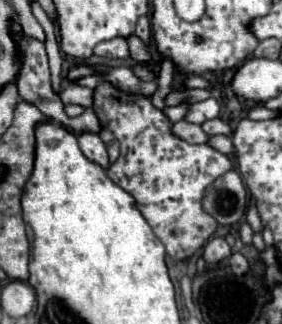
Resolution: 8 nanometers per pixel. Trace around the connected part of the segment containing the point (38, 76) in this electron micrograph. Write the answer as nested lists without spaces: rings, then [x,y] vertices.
[[[27,38],[23,44],[23,66],[17,80],[17,88],[23,100],[39,106],[39,110],[43,110],[47,118],[65,126],[69,116],[63,112],[61,98],[51,90],[45,44],[35,38]]]

